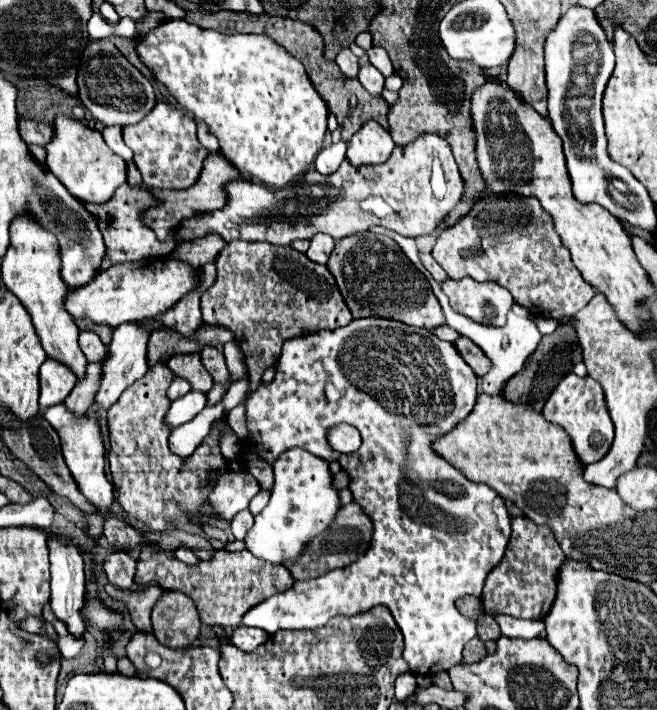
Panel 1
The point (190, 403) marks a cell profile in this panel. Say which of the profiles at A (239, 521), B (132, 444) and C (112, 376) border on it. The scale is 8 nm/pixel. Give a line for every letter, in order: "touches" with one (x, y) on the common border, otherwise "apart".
A: apart
B: touches (164, 416)
C: apart

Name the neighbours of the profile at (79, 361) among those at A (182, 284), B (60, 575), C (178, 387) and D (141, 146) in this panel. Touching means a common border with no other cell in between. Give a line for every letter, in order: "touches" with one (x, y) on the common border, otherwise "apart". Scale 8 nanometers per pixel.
A: touches (66, 308)
B: apart
C: apart
D: apart

